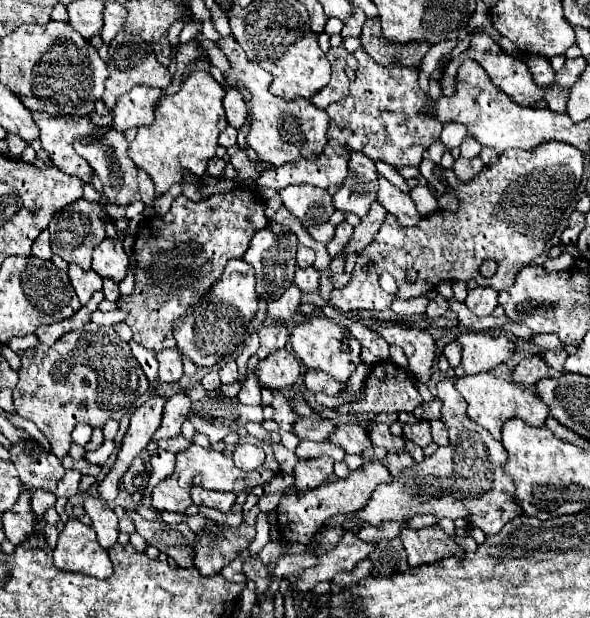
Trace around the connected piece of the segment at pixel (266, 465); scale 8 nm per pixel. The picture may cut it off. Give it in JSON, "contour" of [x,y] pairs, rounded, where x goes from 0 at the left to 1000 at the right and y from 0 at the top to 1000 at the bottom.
{"contour":[[[432,712],[436,722],[442,722],[453,735],[449,748],[432,757],[429,764],[412,764],[395,751],[395,722],[385,722],[378,731],[364,731],[358,725],[341,725],[334,718],[324,718],[317,728],[300,735],[297,744],[297,764],[290,770],[283,770],[280,777],[273,777],[263,790],[259,790],[259,819],[266,825],[286,825],[286,828],[303,828],[310,832],[314,825],[325,816],[322,804],[324,786],[341,786],[347,793],[371,793],[371,796],[408,796],[415,790],[429,790],[436,783],[456,780],[463,770],[473,767],[473,751],[459,731],[459,725],[453,725],[446,715]]]}

